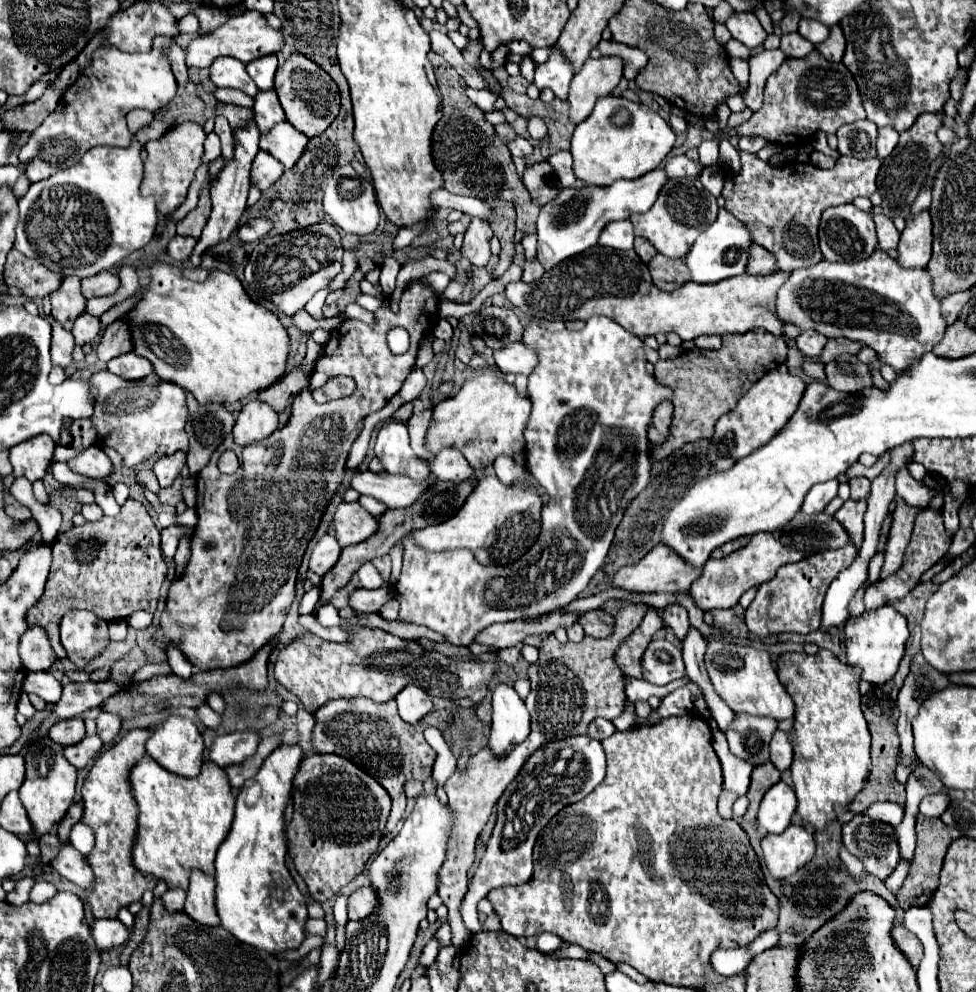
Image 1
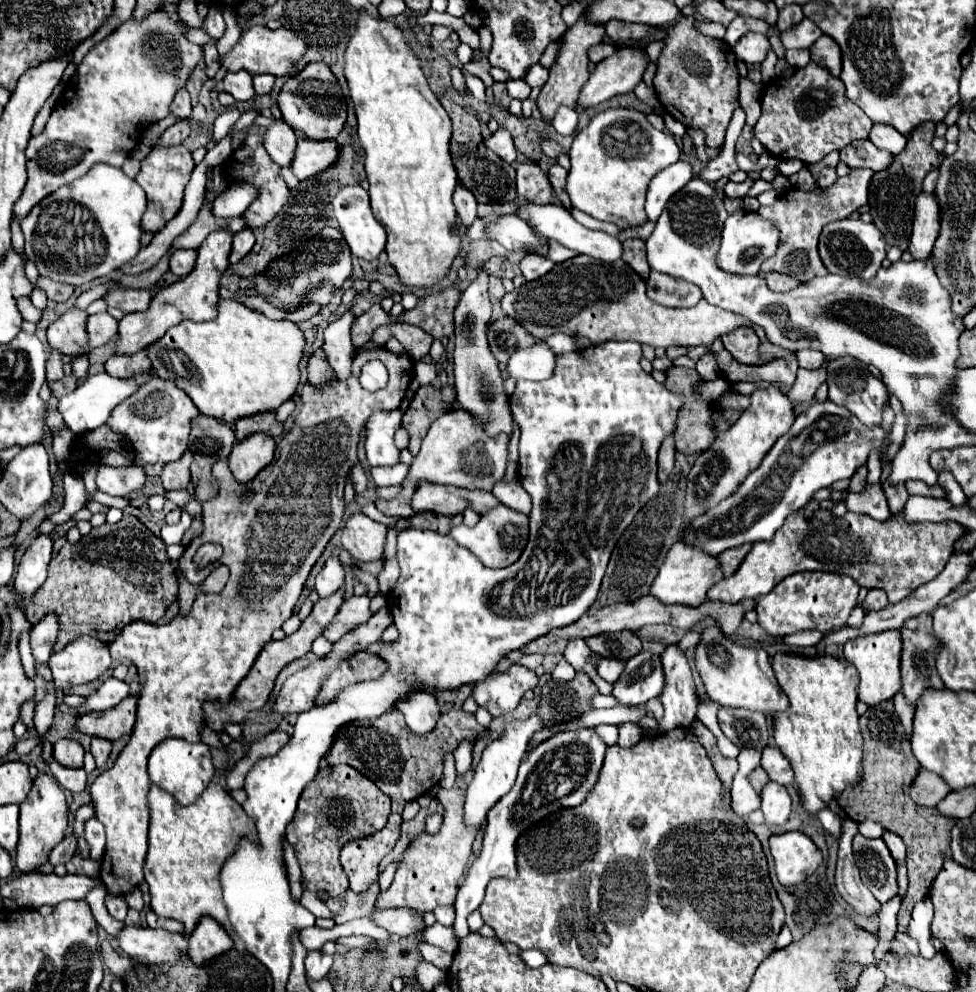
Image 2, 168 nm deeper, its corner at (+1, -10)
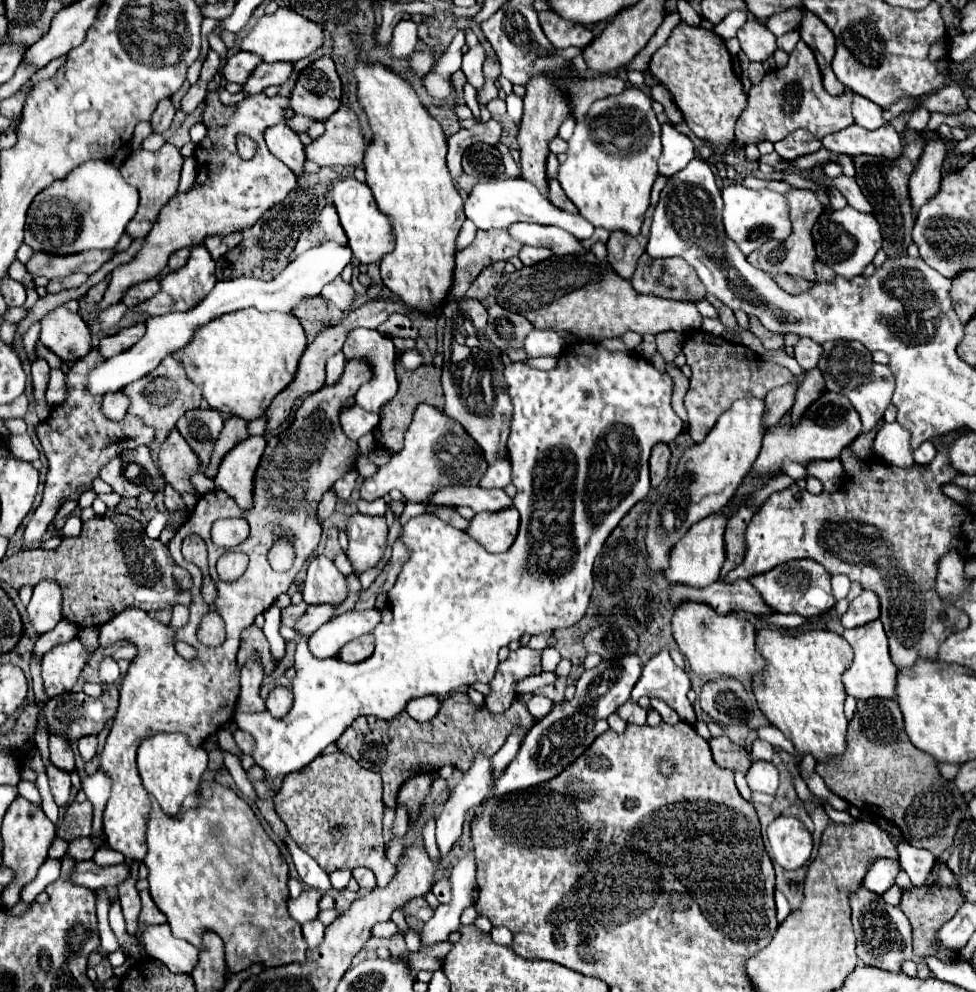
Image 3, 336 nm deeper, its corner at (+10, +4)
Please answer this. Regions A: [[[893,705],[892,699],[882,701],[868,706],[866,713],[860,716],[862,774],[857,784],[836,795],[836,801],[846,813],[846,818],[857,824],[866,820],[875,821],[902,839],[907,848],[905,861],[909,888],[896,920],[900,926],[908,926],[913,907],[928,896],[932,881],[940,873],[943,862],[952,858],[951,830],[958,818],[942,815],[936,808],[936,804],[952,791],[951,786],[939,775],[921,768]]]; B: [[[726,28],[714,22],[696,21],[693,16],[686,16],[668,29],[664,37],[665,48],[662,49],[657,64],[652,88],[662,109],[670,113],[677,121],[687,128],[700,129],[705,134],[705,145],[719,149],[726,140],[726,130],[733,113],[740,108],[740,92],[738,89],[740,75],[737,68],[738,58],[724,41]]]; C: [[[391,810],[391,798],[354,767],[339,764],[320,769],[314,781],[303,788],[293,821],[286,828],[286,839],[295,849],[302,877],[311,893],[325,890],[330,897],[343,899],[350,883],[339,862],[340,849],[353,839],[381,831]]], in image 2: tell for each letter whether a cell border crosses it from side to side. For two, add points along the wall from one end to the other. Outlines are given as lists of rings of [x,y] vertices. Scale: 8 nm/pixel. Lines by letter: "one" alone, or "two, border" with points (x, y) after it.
A: two, border (921, 768), (909, 787), (909, 795), (919, 805), (935, 807)
B: two, border (695, 20), (693, 25), (701, 33), (723, 40)
C: one

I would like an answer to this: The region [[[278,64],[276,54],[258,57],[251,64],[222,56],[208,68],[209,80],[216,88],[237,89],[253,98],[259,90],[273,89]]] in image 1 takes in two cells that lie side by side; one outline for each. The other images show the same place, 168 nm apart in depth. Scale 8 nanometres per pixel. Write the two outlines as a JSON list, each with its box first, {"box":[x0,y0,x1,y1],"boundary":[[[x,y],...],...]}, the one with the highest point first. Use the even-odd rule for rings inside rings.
[{"box":[245,54,279,90],"boundary":[[[276,54],[258,57],[251,64],[245,64],[249,77],[254,80],[259,90],[273,89],[275,73],[279,67]]]},{"box":[208,56,259,98],"boundary":[[[222,56],[216,58],[208,70],[209,80],[216,88],[237,89],[244,91],[252,98],[258,94],[259,87],[249,77],[245,63],[237,61],[234,57]]]}]

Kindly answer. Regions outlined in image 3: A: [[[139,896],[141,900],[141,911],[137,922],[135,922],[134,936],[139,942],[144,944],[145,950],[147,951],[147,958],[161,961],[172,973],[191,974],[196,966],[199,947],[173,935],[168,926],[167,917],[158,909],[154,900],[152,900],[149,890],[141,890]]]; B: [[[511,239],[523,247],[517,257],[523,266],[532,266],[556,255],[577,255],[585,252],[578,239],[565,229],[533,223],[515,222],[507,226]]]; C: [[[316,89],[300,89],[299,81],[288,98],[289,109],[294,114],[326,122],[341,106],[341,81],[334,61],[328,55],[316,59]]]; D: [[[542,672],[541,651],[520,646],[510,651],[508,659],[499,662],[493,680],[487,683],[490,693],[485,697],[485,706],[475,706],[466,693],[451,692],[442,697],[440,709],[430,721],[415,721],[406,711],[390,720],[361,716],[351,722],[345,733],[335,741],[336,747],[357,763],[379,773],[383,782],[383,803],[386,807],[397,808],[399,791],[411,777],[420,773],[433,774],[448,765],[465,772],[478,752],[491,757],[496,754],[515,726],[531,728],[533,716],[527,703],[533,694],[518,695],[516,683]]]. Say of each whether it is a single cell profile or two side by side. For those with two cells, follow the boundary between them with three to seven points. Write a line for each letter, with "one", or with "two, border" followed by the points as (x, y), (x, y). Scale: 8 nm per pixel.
A: two, border (138, 919), (146, 923), (167, 922)
B: two, border (523, 246), (543, 246), (554, 254)
C: one
D: two, border (517, 694), (509, 706), (502, 712), (493, 713), (484, 706)

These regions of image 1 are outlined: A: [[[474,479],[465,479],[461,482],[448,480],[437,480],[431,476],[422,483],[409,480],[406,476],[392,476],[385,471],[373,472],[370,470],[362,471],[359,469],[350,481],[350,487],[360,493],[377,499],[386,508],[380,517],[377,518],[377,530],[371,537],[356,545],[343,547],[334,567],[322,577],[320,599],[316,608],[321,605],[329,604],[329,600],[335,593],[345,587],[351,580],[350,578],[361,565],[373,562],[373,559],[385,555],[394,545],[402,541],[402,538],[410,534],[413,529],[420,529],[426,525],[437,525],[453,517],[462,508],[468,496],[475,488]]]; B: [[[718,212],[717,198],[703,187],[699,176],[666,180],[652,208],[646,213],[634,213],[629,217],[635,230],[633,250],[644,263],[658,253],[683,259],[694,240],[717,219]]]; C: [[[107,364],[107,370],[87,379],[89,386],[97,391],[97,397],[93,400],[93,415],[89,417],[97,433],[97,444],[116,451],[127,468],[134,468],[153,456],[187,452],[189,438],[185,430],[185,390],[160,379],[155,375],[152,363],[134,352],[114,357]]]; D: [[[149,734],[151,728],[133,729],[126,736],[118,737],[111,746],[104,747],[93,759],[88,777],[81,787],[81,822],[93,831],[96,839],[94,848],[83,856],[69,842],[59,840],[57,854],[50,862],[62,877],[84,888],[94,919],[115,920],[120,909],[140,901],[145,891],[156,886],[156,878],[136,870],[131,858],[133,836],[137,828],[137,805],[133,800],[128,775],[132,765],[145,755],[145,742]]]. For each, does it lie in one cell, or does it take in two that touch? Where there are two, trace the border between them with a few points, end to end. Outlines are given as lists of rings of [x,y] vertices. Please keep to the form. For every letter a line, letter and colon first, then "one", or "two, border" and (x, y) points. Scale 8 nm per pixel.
A: two, border (437, 480), (433, 481), (408, 506), (387, 508)
B: two, border (635, 236), (643, 236), (658, 252)
C: two, border (107, 370), (121, 378), (127, 379), (142, 378), (153, 372)
D: two, border (84, 856), (83, 858), (92, 873), (92, 882), (84, 888)

